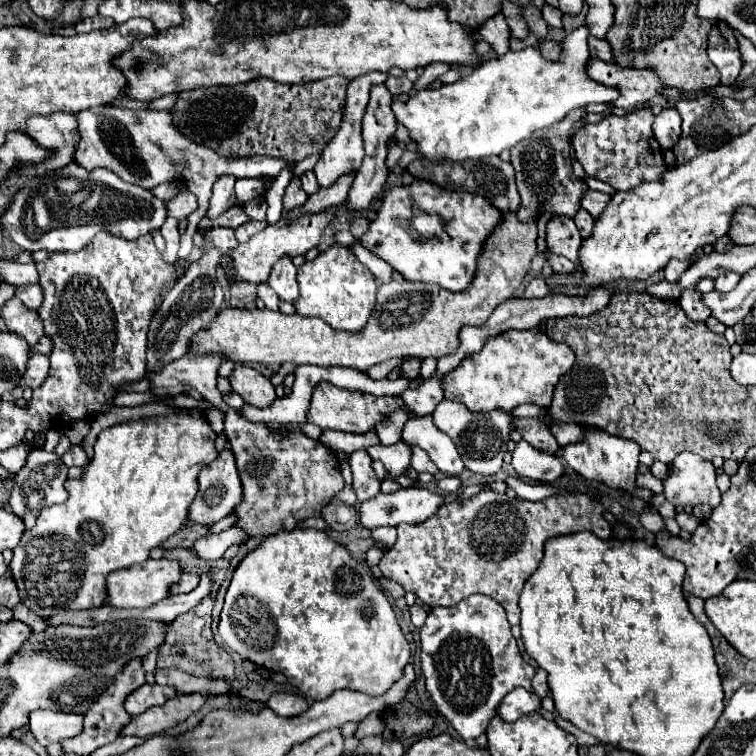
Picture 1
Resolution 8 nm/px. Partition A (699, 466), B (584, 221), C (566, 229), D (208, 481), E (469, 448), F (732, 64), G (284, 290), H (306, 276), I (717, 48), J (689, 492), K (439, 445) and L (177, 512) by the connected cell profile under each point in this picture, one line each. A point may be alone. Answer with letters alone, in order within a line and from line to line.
A J
B
C
D
E
F I
G
H
K
L

